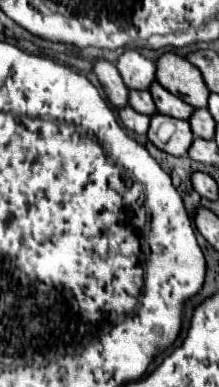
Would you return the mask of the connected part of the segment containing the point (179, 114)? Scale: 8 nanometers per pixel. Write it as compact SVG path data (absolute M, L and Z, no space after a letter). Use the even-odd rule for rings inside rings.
M155 81L155 85L151 85L149 93L151 93L151 97L155 97L155 105L157 105L159 113L171 115L177 119L189 119L191 117L191 113L193 113L191 105L187 105L185 101L175 97L173 93L167 93L167 89L163 89L157 81Z

